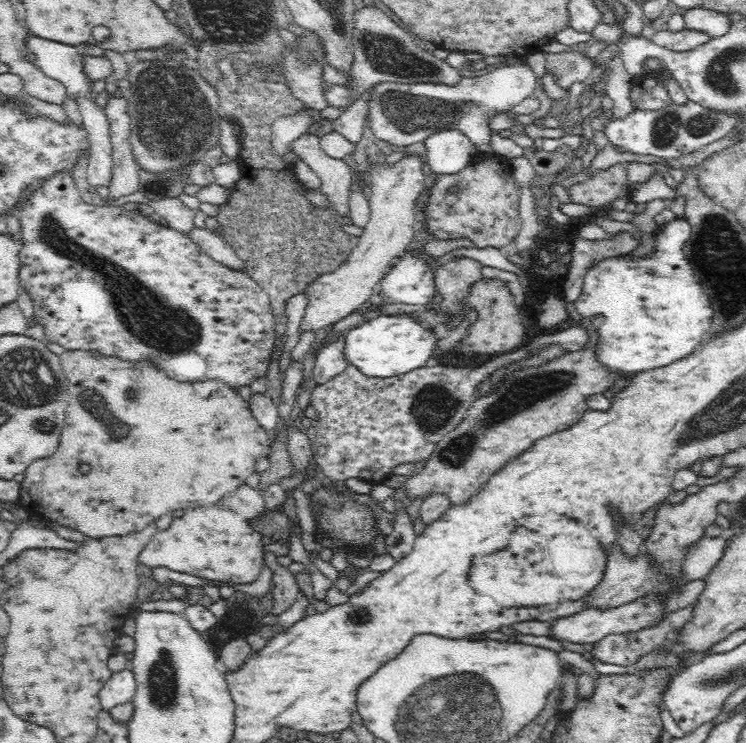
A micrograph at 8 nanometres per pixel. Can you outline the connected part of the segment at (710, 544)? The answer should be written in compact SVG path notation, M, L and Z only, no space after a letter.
M702 536L686 554L683 562L684 573L686 573L686 582L692 580L705 580L710 567L722 556L722 550L728 546L725 536L707 537Z

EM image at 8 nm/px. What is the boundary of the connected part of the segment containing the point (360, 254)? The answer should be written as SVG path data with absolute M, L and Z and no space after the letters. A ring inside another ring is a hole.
M407 155L402 160L394 162L394 164L382 164L373 165L369 168L368 181L370 184L370 194L368 195L368 220L364 224L364 230L362 234L357 236L358 242L356 246L348 252L346 260L334 268L332 272L324 272L324 274L316 274L310 282L306 282L306 286L302 288L302 296L306 298L306 308L300 316L300 322L298 322L298 330L318 330L324 328L334 322L338 322L340 318L348 316L350 312L354 310L366 310L361 308L361 304L366 302L366 298L370 294L376 292L376 288L379 288L379 282L386 274L393 264L396 264L404 254L412 252L411 244L414 239L414 230L416 230L416 221L420 220L420 214L416 209L418 201L424 192L428 184L425 183L426 177L424 176L423 169L420 166L424 164L418 164L418 162L424 162L418 156Z

